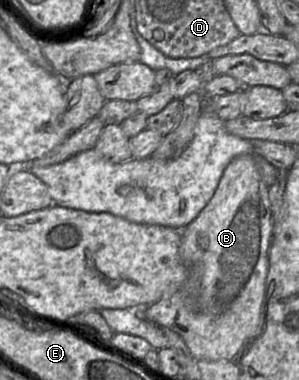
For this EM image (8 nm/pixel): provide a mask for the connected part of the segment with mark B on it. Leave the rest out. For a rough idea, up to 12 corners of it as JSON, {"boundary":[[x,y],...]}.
{"boundary":[[252,153],[181,230],[183,286],[140,310],[197,361],[259,325],[274,221]]}

